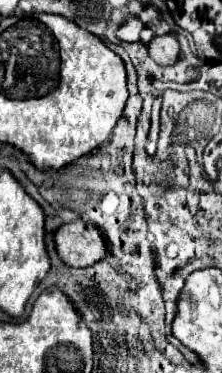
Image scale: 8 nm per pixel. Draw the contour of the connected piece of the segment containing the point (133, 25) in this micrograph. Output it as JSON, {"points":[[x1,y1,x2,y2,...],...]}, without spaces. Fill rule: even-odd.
{"points":[[130,17,124,21,122,27,118,27,116,31,116,37,122,39,122,41,138,41,140,39,140,31,144,29,146,25,138,19,138,17]]}

